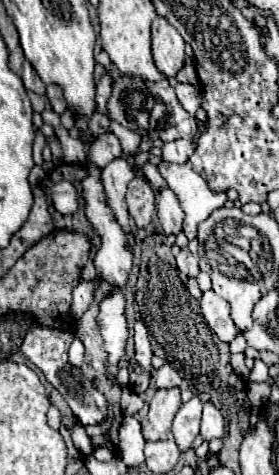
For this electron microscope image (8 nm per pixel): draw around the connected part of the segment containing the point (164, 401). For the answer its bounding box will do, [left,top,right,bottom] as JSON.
[142,390,180,440]

